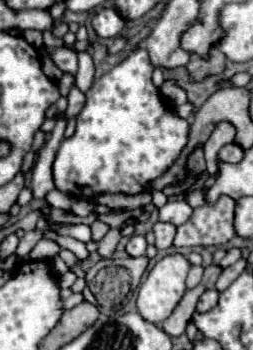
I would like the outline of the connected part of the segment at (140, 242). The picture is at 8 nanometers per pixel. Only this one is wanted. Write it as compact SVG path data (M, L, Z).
M131 236L127 242L127 254L129 256L143 256L145 248L147 248L145 236Z

